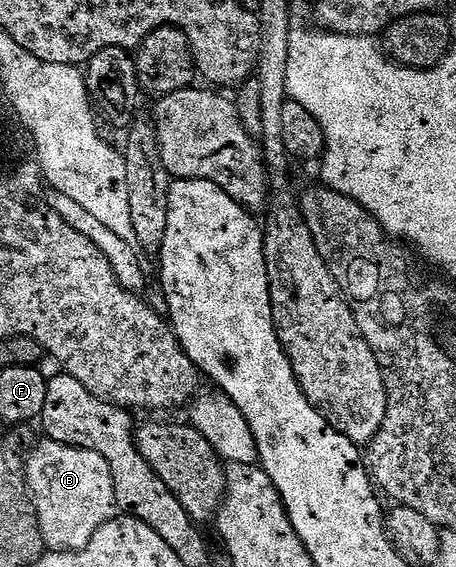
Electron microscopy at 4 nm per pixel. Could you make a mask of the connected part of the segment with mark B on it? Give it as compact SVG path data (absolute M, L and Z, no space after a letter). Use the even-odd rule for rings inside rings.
M40 442L33 450L30 460L30 478L35 495L38 496L40 515L42 515L43 531L50 543L55 544L55 551L84 551L93 541L99 529L110 519L116 518L115 482L109 469L109 461L101 457L101 453L93 453L89 449L70 447L68 443L45 445Z

